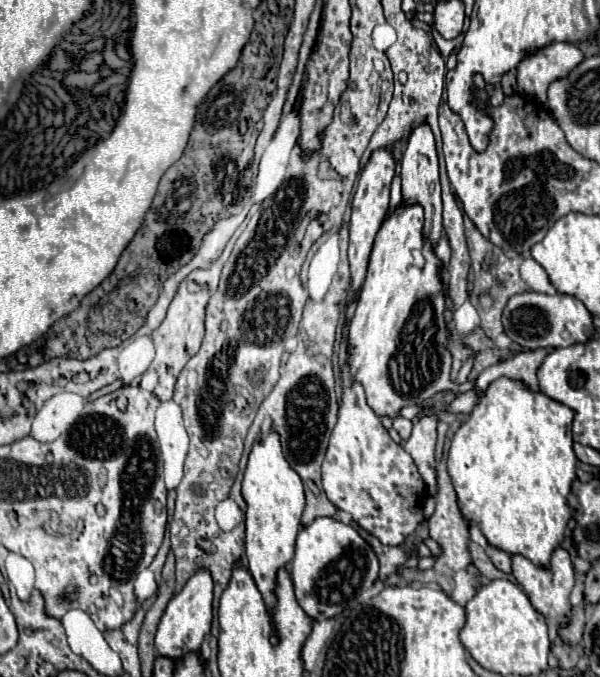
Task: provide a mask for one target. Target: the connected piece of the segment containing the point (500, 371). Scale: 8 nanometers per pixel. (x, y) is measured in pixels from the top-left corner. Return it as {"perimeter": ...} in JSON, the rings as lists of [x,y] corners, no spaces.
{"perimeter":[[[538,348],[538,350],[524,350],[518,352],[490,368],[486,368],[480,378],[476,380],[476,388],[486,390],[486,386],[490,386],[490,382],[498,380],[500,376],[506,376],[510,380],[518,380],[526,386],[530,386],[530,390],[538,390],[538,380],[536,380],[536,370],[542,364],[542,360],[552,352],[554,348]]]}

